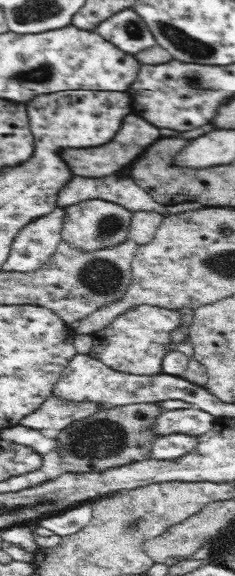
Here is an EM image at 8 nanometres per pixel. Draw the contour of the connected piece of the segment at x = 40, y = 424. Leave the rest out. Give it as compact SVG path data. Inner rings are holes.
M50 396L38 410L22 418L20 423L36 430L55 428L61 431L68 423L73 420L80 420L80 418L92 414L100 407L104 406L93 402L80 402L80 404L72 404L70 402L70 404L66 404Z

